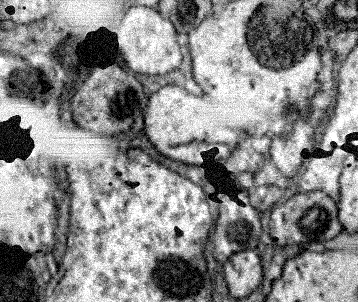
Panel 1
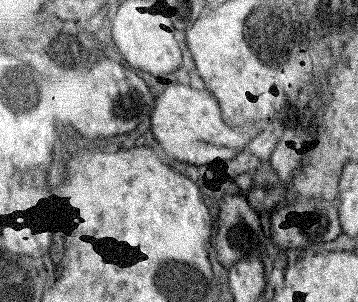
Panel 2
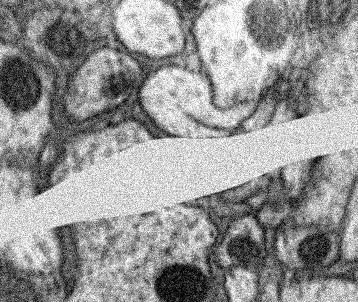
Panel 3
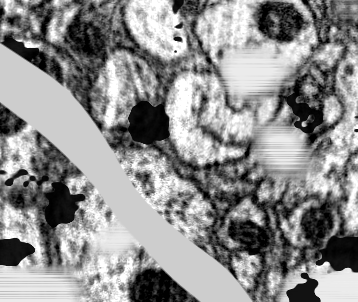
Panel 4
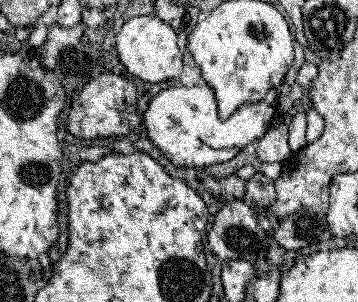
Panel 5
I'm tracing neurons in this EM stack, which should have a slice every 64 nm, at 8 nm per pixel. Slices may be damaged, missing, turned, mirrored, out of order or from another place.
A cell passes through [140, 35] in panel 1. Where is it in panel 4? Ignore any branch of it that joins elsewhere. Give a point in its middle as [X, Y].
[154, 21]

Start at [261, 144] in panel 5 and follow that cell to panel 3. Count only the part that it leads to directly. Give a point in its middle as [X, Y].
[295, 175]

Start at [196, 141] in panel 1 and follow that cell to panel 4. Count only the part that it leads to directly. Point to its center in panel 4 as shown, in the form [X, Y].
[197, 112]

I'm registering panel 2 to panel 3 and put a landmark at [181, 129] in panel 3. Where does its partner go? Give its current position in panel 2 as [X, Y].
[190, 153]

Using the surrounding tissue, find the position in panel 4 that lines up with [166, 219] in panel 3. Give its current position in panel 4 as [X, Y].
[159, 187]

